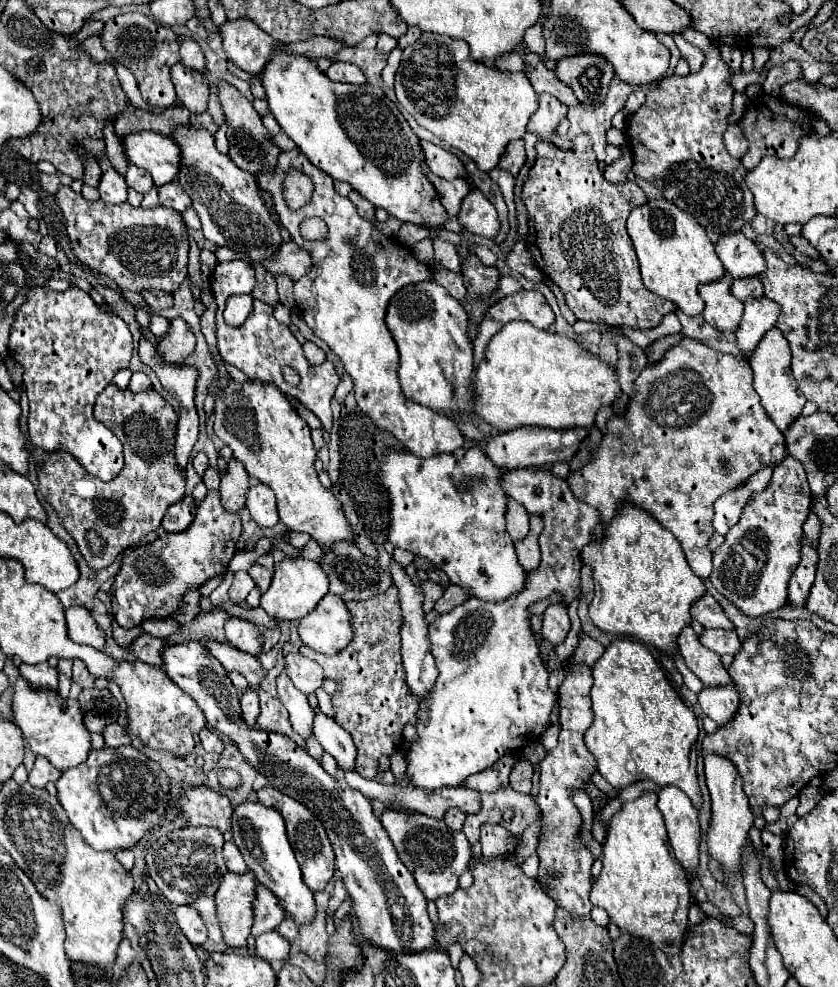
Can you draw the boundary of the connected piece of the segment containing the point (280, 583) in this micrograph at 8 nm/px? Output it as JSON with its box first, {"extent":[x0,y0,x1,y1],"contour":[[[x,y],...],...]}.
{"extent":[261,558,329,620],"contour":[[[283,558],[275,566],[271,588],[261,596],[261,608],[269,616],[277,616],[279,620],[301,620],[305,614],[309,614],[317,602],[327,594],[329,590],[329,578],[325,576],[323,568],[305,558]]]}

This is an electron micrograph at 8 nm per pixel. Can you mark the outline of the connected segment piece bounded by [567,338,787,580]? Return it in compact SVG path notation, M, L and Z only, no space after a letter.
M683 338L659 364L647 366L639 374L635 388L637 394L631 398L627 412L623 416L613 416L607 422L609 432L593 460L579 472L569 474L567 482L577 500L599 512L603 524L609 524L621 504L633 504L647 510L659 524L663 524L663 528L675 534L691 570L701 580L707 580L713 570L709 552L709 538L713 534L713 502L725 492L745 484L763 466L779 464L787 454L785 438L779 436L779 430L759 402L753 388L751 366L731 354L713 350L699 340Z

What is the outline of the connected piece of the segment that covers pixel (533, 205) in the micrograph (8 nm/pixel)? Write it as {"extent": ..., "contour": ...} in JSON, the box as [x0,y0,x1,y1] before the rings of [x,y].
{"extent":[523,134,675,328],"contour":[[[579,134],[571,140],[569,150],[561,150],[551,142],[537,142],[537,162],[531,168],[529,180],[523,184],[523,202],[529,214],[527,246],[537,264],[537,268],[551,278],[565,294],[565,304],[569,310],[585,322],[605,322],[609,326],[629,326],[629,328],[655,328],[661,318],[675,312],[675,304],[657,298],[649,292],[639,274],[637,254],[631,246],[631,238],[625,230],[625,220],[633,208],[647,202],[645,192],[635,182],[607,182],[599,170],[599,160],[593,152],[591,138]]]}

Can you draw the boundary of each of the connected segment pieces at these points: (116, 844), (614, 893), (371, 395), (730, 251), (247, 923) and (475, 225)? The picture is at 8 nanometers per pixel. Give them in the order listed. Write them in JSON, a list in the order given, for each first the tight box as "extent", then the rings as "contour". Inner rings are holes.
[{"extent":[57,746,171,850],"contour":[[[133,746],[91,750],[89,758],[57,780],[57,796],[69,822],[95,850],[131,850],[151,828],[163,822],[169,808],[171,780],[157,762]]]},{"extent":[591,794,691,954],"contour":[[[643,794],[633,802],[625,802],[621,812],[609,820],[607,840],[603,844],[603,870],[591,888],[591,904],[607,910],[611,922],[635,938],[645,938],[665,954],[681,952],[683,936],[687,930],[687,912],[691,906],[689,878],[683,866],[673,856],[661,812],[657,810],[657,794]]]},{"extent":[257,150,463,458],"contour":[[[299,150],[281,152],[275,174],[261,174],[257,182],[263,190],[273,194],[281,226],[285,226],[291,238],[313,256],[313,270],[295,282],[295,300],[309,328],[315,332],[315,336],[329,344],[345,366],[345,372],[351,376],[361,412],[365,412],[373,424],[377,424],[377,428],[391,432],[405,444],[405,448],[409,448],[411,454],[419,458],[431,458],[435,454],[461,448],[463,436],[451,418],[403,396],[397,380],[399,352],[385,324],[385,312],[391,296],[407,284],[431,280],[433,268],[415,260],[407,248],[393,244],[391,238],[383,236],[375,228],[375,222],[363,220],[353,204],[335,192],[333,180],[323,170],[313,166]],[[293,168],[307,174],[313,182],[311,204],[299,210],[289,210],[283,198],[283,178],[287,176],[287,170]],[[315,216],[325,220],[329,228],[325,242],[305,240],[299,232],[301,222]]]},{"extent":[715,232,765,278],"contour":[[[741,232],[723,236],[715,244],[715,250],[725,270],[733,278],[755,278],[761,276],[761,272],[765,270],[763,254],[755,246],[755,242]]]},{"extent":[215,872,257,948],"contour":[[[227,872],[215,894],[217,920],[221,924],[223,942],[229,948],[245,948],[253,924],[253,900],[257,880],[253,872]]]},{"extent":[459,188,501,238],"contour":[[[477,188],[471,190],[471,194],[467,194],[467,198],[463,200],[459,222],[467,232],[485,238],[495,238],[501,228],[495,206]]]}]

